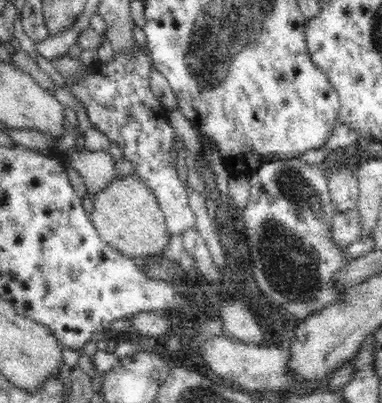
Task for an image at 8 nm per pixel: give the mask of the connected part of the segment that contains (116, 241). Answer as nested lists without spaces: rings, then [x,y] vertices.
[[[136,175],[117,176],[92,199],[94,209],[90,221],[99,230],[100,237],[112,248],[120,250],[129,258],[146,258],[165,252],[171,233],[156,194],[147,182]]]

